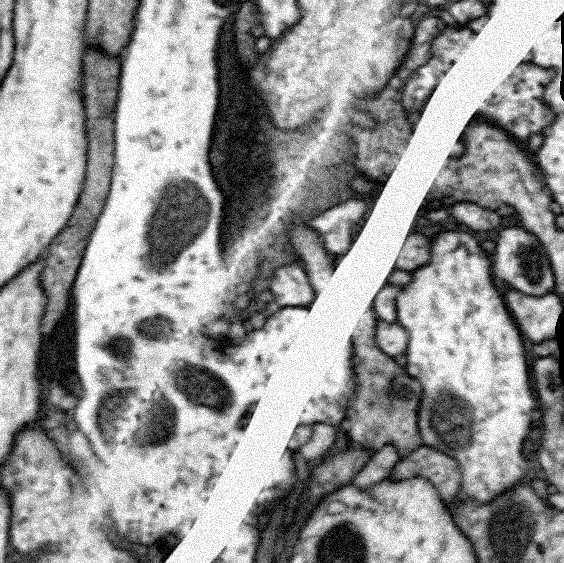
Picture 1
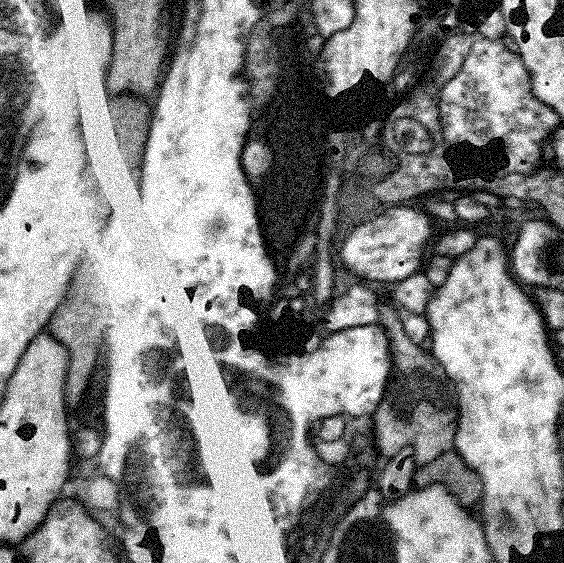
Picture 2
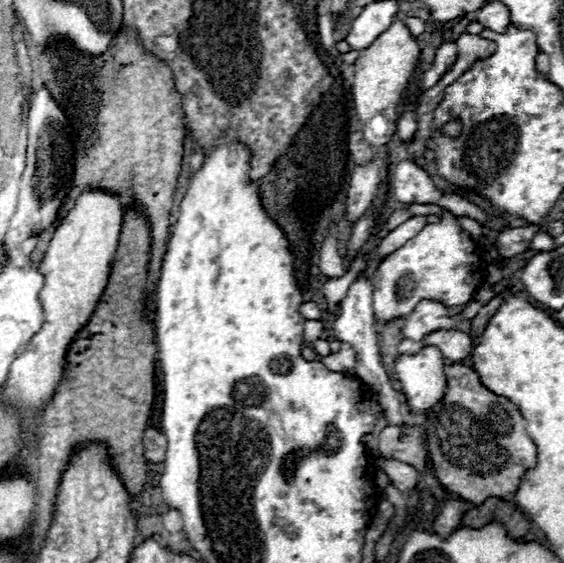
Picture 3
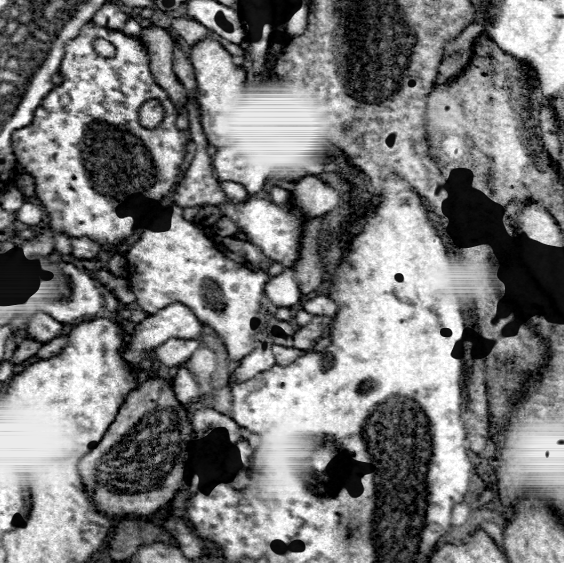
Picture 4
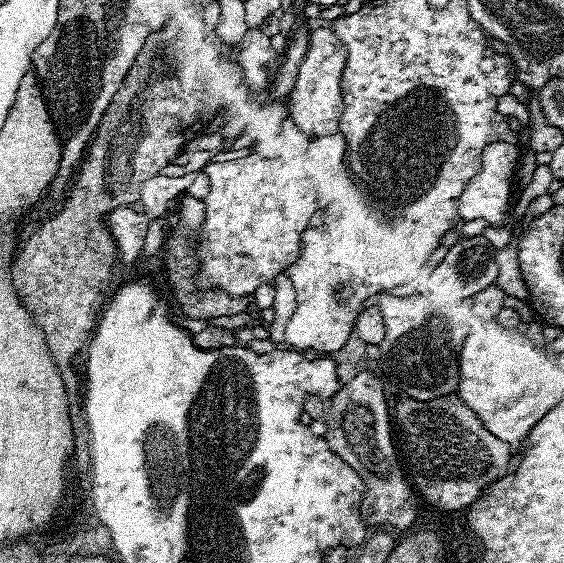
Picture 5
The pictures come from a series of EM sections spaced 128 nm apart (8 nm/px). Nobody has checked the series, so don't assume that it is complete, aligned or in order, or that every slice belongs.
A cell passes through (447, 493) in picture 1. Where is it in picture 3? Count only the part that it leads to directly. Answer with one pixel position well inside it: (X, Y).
(514, 520)

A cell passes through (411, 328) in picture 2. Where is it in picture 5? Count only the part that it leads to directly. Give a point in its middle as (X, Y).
(372, 330)

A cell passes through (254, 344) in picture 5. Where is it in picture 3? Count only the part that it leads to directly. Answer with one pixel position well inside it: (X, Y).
(343, 362)

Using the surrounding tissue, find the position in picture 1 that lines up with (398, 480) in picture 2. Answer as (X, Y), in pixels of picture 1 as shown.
(374, 486)

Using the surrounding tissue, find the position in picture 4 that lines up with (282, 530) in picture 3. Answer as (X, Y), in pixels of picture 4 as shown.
(348, 520)

